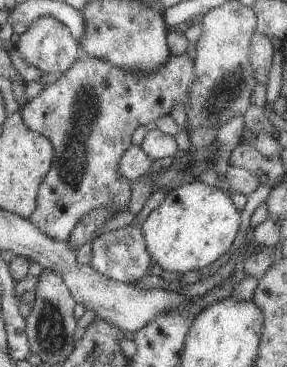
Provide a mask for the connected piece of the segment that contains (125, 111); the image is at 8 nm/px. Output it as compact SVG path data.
M187 52L181 55L171 54L168 62L150 72L136 74L112 66L102 58L90 57L76 60L56 81L49 83L33 99L20 108L24 124L30 130L46 136L54 146L55 163L48 170L36 197L36 208L30 215L30 222L48 238L60 242L68 241L74 226L92 210L112 208L114 212L126 211L132 194L132 181L118 172L122 154L132 146L132 134L139 126L157 122L162 116L170 115L176 104L186 105L190 102L190 82L193 81L193 61Z

